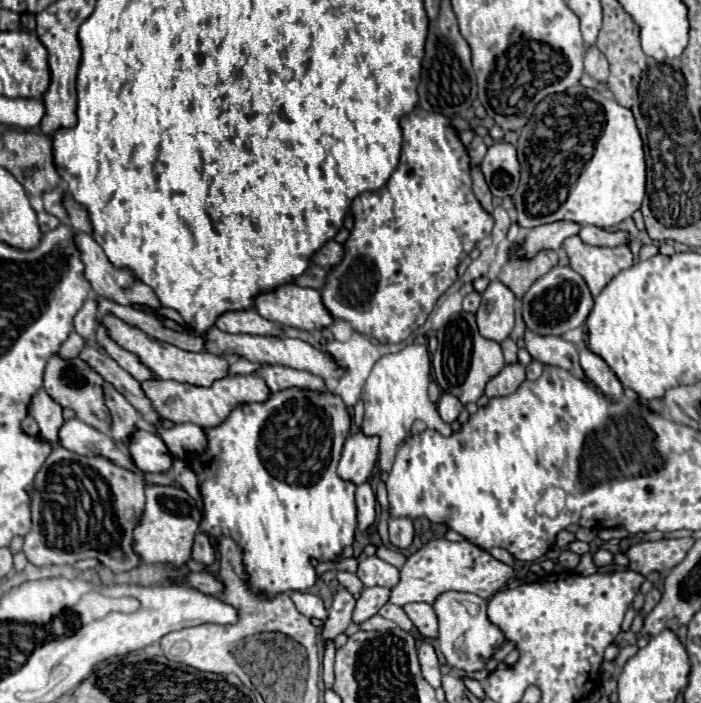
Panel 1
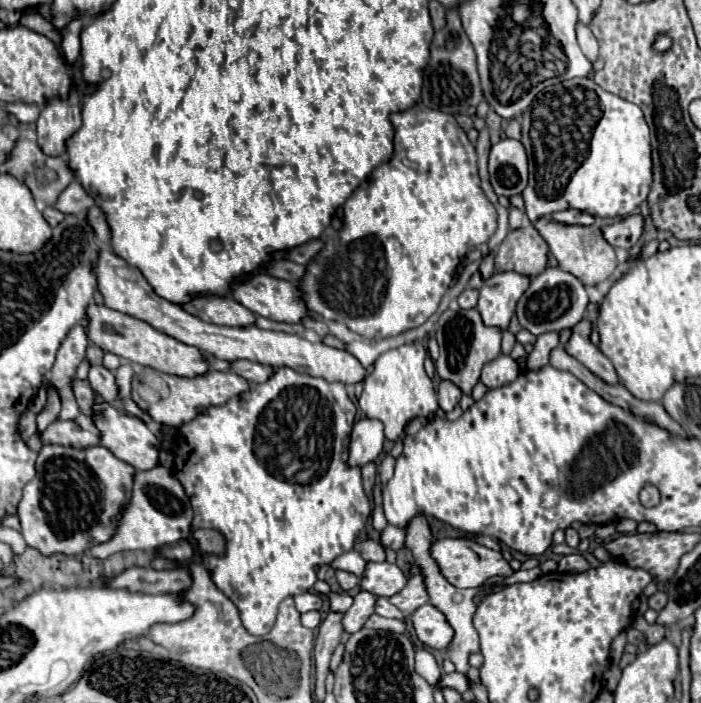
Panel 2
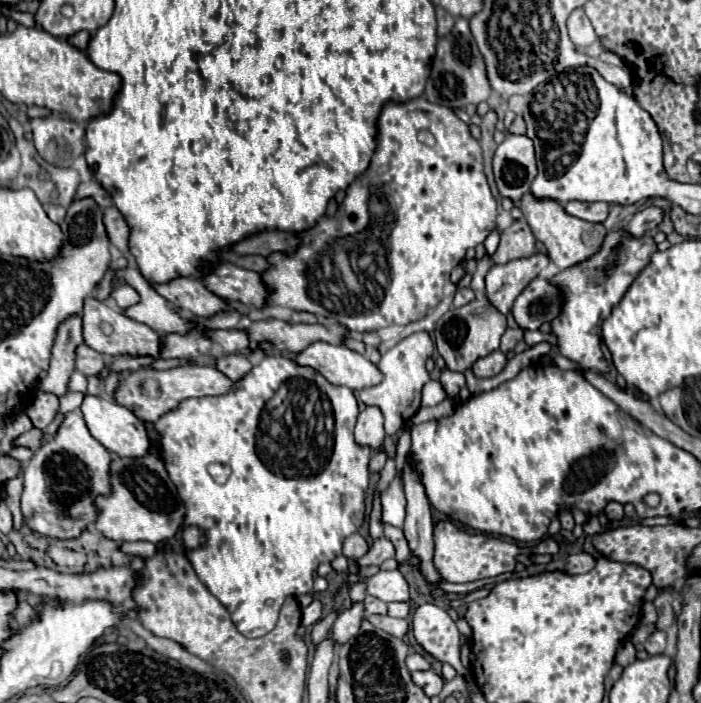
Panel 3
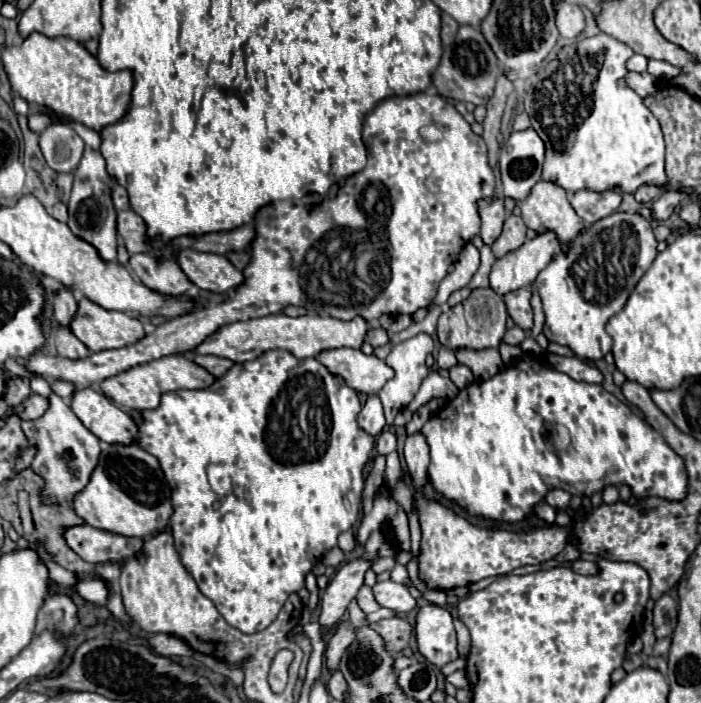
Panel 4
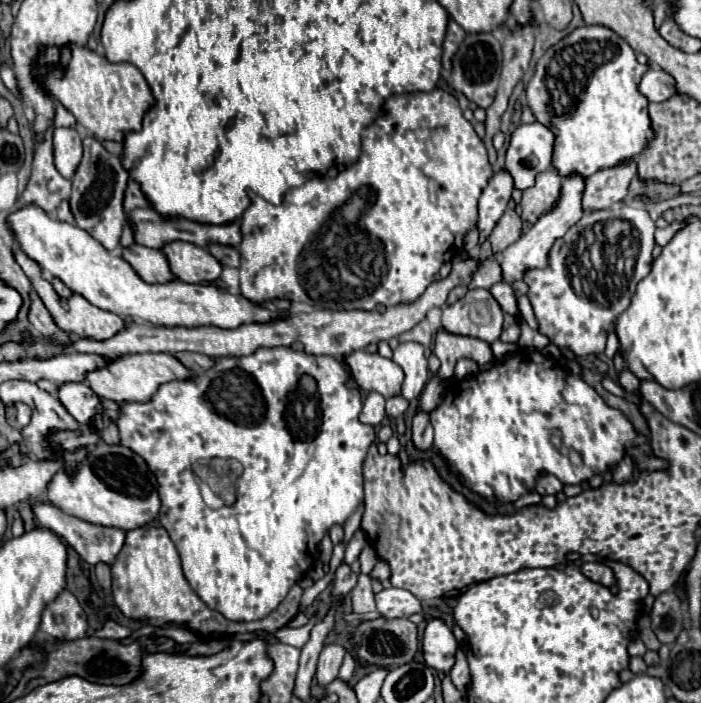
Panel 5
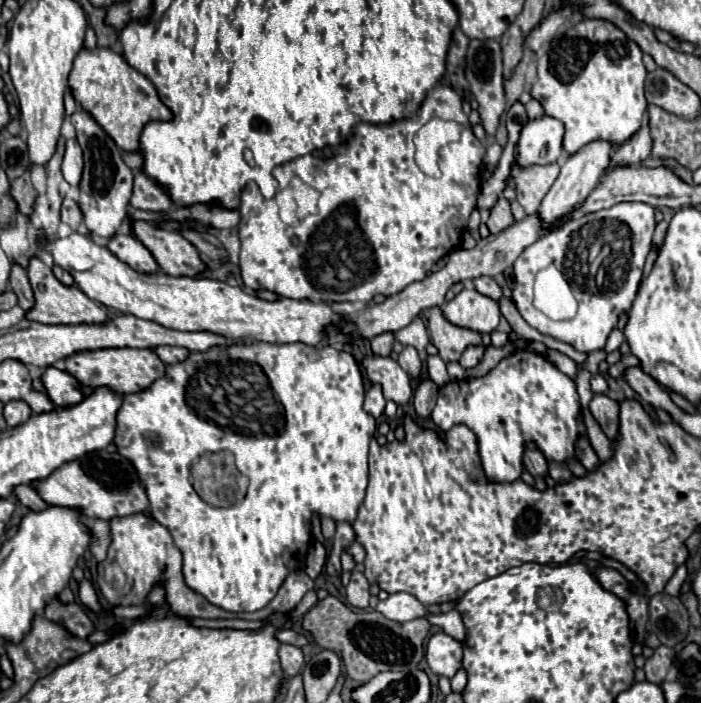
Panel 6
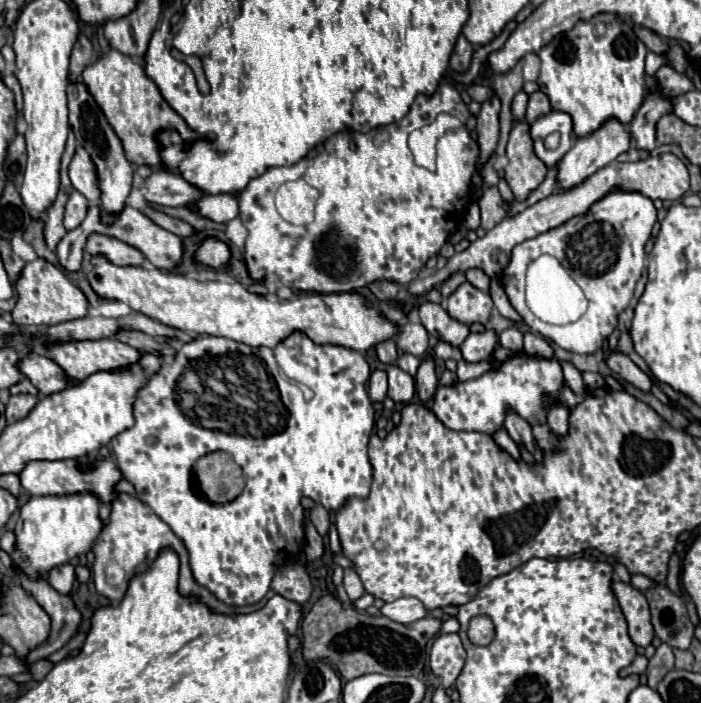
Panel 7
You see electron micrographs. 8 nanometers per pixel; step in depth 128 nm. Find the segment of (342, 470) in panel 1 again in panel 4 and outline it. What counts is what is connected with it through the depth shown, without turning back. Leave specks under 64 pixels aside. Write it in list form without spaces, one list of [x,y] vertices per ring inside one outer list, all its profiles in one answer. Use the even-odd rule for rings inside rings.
[[[370,394],[366,404],[362,406],[362,412],[358,414],[358,424],[362,430],[366,430],[372,436],[378,436],[384,426],[386,426],[386,418],[384,418],[384,410],[380,404],[380,398],[376,394]]]

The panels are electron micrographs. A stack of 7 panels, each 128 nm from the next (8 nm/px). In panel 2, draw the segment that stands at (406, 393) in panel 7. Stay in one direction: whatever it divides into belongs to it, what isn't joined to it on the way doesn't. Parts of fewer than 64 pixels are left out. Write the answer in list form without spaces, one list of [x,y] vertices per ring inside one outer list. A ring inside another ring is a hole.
[[[106,246],[100,250],[100,260],[96,266],[96,276],[98,276],[98,288],[104,296],[104,304],[112,310],[118,310],[122,314],[128,314],[132,318],[138,318],[152,328],[188,344],[196,346],[202,352],[214,354],[220,360],[252,360],[258,364],[266,364],[272,368],[288,366],[300,374],[308,376],[320,376],[328,382],[342,382],[346,386],[354,386],[366,378],[366,368],[350,354],[338,348],[330,348],[324,342],[308,342],[300,336],[286,334],[286,332],[272,332],[272,330],[262,330],[256,326],[218,326],[218,324],[208,324],[200,320],[198,316],[188,314],[182,306],[172,304],[164,298],[160,298],[154,288],[146,282],[142,272],[134,266],[130,266],[126,260],[110,252]]]

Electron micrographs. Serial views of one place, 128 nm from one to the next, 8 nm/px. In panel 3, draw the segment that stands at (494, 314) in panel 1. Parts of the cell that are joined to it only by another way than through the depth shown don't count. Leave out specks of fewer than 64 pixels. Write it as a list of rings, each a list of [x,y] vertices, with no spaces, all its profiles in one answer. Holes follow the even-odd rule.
[[[534,252],[528,258],[510,260],[508,264],[494,264],[486,274],[486,294],[490,302],[508,314],[516,296],[550,264],[548,254]]]

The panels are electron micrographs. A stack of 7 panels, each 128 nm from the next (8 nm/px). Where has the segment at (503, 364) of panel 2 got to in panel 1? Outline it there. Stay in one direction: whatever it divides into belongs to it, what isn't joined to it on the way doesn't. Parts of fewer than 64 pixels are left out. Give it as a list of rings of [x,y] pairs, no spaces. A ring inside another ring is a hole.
[[[514,362],[514,364],[504,364],[504,368],[492,376],[492,380],[488,380],[486,384],[486,390],[484,394],[488,398],[494,398],[494,396],[508,396],[512,392],[516,392],[516,388],[526,380],[526,374],[524,374],[524,366],[520,362]]]

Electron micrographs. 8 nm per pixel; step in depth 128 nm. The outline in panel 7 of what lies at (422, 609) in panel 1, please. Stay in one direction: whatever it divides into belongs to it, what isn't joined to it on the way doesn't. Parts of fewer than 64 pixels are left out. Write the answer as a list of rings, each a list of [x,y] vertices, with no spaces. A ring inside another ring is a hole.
[[[440,634],[430,652],[430,668],[436,676],[442,678],[442,686],[454,686],[462,666],[466,662],[466,650],[458,634]]]

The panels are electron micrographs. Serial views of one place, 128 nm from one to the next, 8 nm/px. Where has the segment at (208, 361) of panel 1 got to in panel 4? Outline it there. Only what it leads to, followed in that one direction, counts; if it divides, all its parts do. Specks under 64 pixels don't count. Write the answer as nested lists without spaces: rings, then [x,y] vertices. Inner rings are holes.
[[[88,298],[78,302],[70,330],[92,352],[122,348],[144,338],[144,328],[136,318],[114,310],[104,310]]]

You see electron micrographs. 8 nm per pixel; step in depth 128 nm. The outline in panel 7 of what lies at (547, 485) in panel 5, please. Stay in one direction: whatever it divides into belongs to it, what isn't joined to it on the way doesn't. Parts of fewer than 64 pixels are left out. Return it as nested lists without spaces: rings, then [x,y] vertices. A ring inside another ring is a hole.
[[[506,412],[504,428],[508,430],[510,438],[516,444],[524,444],[530,452],[534,450],[534,444],[532,444],[532,428],[530,428],[530,424],[524,418],[516,416],[516,412]]]

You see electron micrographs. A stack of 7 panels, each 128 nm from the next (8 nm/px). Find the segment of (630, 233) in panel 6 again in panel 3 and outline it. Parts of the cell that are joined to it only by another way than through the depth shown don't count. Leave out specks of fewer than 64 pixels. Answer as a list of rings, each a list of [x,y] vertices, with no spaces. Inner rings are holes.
[[[614,228],[604,236],[600,252],[592,254],[588,260],[584,260],[584,264],[574,264],[572,268],[560,270],[550,278],[552,284],[560,284],[560,288],[564,288],[564,308],[560,310],[560,316],[556,316],[556,320],[550,324],[562,356],[594,372],[610,370],[600,348],[602,322],[622,300],[642,268],[648,266],[654,252],[656,242],[650,236],[634,238],[624,228]]]

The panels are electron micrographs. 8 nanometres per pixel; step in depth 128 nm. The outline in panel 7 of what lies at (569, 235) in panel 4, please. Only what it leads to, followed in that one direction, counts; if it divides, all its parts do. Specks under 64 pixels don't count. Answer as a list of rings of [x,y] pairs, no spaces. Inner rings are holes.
[[[516,120],[510,130],[510,140],[506,146],[508,166],[504,168],[504,180],[512,188],[518,202],[526,200],[528,194],[540,186],[546,178],[546,164],[532,152],[532,138],[528,136],[530,124]]]

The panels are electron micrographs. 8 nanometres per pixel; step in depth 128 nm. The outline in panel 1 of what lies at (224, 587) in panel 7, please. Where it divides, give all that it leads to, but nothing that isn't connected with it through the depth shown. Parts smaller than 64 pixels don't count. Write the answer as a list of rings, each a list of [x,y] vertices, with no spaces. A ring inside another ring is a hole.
[[[286,388],[284,392],[274,392],[272,396],[268,396],[268,400],[264,400],[260,404],[240,404],[230,412],[228,420],[224,420],[220,426],[204,428],[208,446],[198,458],[188,462],[188,466],[198,476],[198,490],[200,490],[200,498],[202,498],[202,504],[204,504],[202,506],[200,530],[206,532],[210,538],[230,536],[242,548],[242,552],[244,552],[244,570],[248,574],[248,586],[258,596],[274,598],[274,596],[278,596],[282,592],[296,592],[296,590],[304,592],[304,590],[312,588],[316,584],[316,570],[312,566],[312,560],[330,562],[336,556],[340,556],[346,546],[352,546],[354,532],[356,532],[356,526],[358,526],[356,500],[354,500],[356,486],[352,482],[340,480],[340,476],[336,474],[336,466],[338,466],[338,460],[340,460],[340,454],[342,454],[342,446],[344,446],[344,442],[348,438],[348,432],[350,432],[350,424],[352,424],[352,418],[348,414],[348,408],[344,408],[344,402],[334,392],[330,392],[330,390],[312,392],[312,390],[306,390],[306,388],[304,390],[302,388]]]

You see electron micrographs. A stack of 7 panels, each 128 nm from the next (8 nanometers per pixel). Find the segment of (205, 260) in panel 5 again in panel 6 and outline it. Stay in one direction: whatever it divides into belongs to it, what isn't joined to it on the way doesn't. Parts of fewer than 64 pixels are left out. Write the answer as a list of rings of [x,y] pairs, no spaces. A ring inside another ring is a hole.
[[[132,220],[130,234],[150,250],[158,268],[170,276],[198,276],[206,268],[198,250],[178,230]]]

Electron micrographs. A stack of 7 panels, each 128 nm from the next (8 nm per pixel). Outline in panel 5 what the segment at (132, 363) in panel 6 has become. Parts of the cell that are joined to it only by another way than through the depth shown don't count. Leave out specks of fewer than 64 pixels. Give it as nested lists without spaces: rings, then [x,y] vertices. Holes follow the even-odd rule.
[[[124,354],[118,358],[112,358],[112,364],[106,364],[104,368],[98,368],[96,372],[88,372],[86,382],[90,388],[108,400],[114,402],[148,402],[152,394],[158,390],[160,384],[170,380],[186,380],[192,372],[184,368],[172,354]]]

